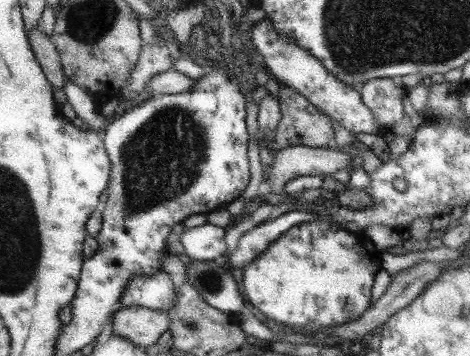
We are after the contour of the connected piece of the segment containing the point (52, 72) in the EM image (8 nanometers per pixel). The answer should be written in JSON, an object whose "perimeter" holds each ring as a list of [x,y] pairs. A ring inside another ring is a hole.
{"perimeter":[[[36,27],[34,30],[30,30],[26,37],[33,51],[34,58],[40,65],[41,71],[48,80],[48,83],[55,89],[63,87],[65,75],[62,71],[58,52],[50,43],[48,36],[44,36],[44,33]]]}

